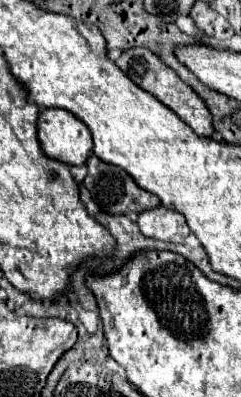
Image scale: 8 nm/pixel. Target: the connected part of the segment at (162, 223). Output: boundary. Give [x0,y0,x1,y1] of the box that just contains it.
[138,207,190,243]

